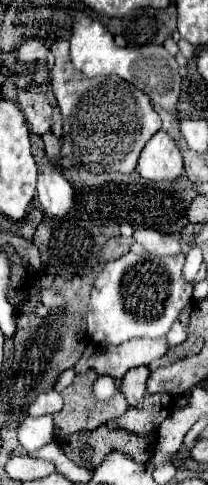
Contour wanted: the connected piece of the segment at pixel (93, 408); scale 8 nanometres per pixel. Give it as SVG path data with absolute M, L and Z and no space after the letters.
M96 372L78 374L78 376L74 378L74 382L62 392L64 408L54 414L54 438L56 438L56 440L62 440L64 436L74 434L74 432L94 430L94 428L106 424L108 420L122 416L122 414L128 410L128 404L126 404L126 400L124 400L122 392L116 392L116 396L114 396L112 400L108 400L108 402L98 402L98 400L92 396L92 382L94 382L94 378L96 378Z

